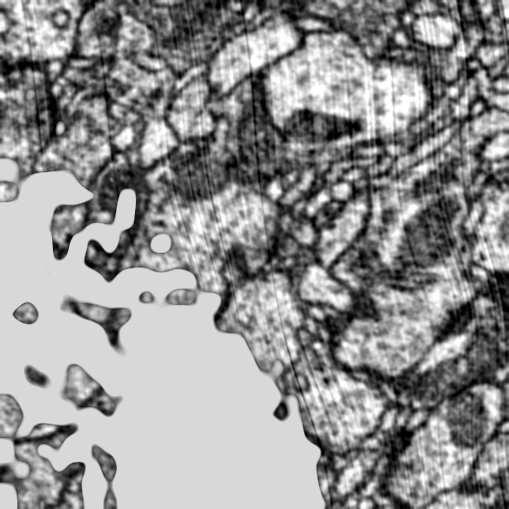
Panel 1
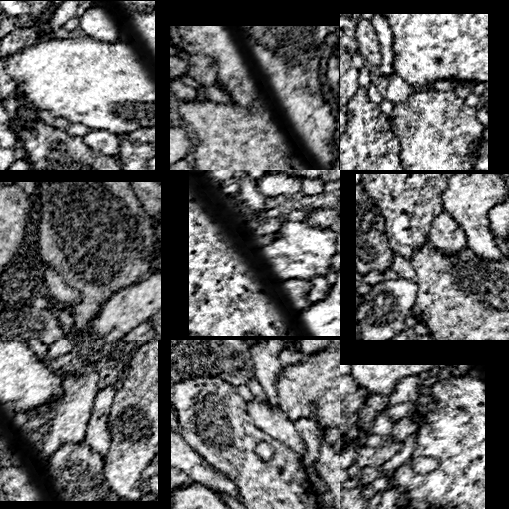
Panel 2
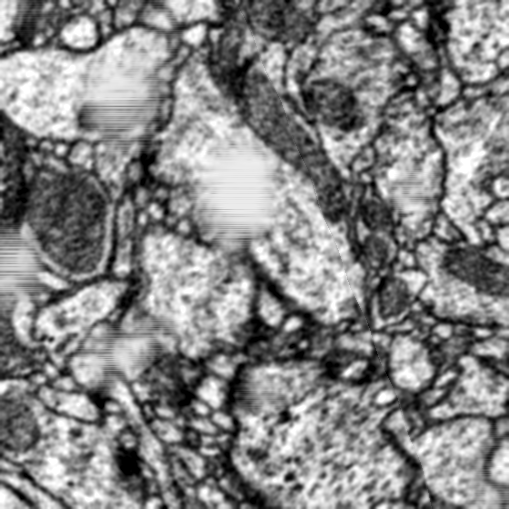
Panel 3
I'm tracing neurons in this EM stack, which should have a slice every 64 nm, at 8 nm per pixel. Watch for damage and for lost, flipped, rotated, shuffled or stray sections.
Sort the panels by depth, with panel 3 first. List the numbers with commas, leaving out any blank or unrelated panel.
3, 2, 1

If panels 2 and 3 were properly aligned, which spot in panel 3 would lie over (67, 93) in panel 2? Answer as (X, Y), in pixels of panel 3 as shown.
(50, 110)

